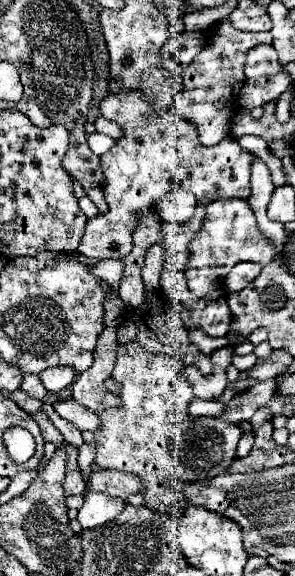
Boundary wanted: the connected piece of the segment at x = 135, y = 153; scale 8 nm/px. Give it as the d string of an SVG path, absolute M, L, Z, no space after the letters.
M121 92L117 96L107 96L101 102L101 116L117 122L123 128L125 136L119 142L115 142L115 146L105 156L101 156L101 166L103 166L103 172L107 178L105 200L109 204L109 212L99 214L87 222L85 234L77 248L79 254L83 254L91 260L125 258L133 246L131 234L137 228L135 214L141 210L149 210L151 206L155 206L159 202L159 198L163 198L167 192L171 192L175 188L183 188L183 190L195 194L195 198L199 202L211 202L217 198L247 200L247 196L251 196L251 184L249 184L251 154L241 150L241 146L237 144L235 138L225 138L217 146L207 148L207 146L199 144L197 128L191 122L173 116L169 110L155 112L151 108L151 104L147 100L143 100L143 96L139 92Z

